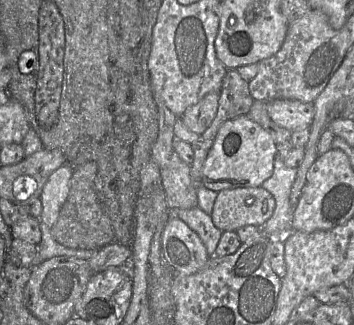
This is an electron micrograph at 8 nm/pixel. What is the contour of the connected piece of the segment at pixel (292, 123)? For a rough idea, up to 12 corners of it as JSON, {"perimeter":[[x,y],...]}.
{"perimeter":[[267,101],[275,124],[292,132],[310,128],[313,103]]}

